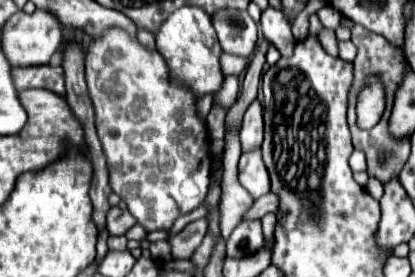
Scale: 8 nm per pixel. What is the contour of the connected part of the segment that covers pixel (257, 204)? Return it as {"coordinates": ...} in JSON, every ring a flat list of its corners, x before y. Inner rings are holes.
{"coordinates":[[266,193,266,197,260,197,258,201,254,201,252,209,244,215,246,219,260,219,266,213,272,213,278,209,278,197,274,197,274,193]]}

